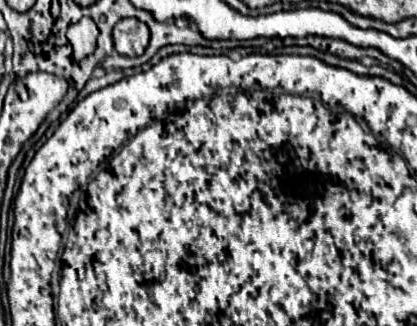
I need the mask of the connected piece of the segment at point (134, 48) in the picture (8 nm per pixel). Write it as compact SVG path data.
M123 18L113 28L115 50L123 56L141 56L149 44L149 28L137 18Z

